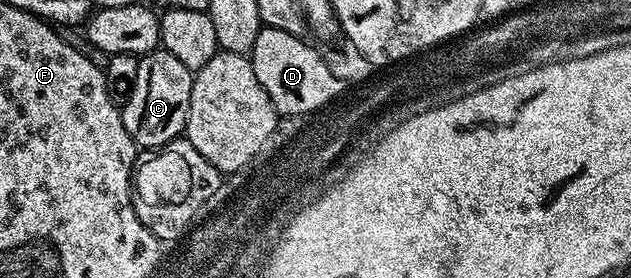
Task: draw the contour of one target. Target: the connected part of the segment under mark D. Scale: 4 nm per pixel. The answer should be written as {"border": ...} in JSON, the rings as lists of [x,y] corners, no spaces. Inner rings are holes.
{"border":[[[267,27],[261,28],[258,39],[254,39],[250,54],[254,75],[258,75],[258,83],[262,83],[266,95],[270,95],[277,114],[285,118],[301,118],[305,109],[329,105],[341,96],[335,71],[328,66],[327,59],[306,42],[304,37]]]}

